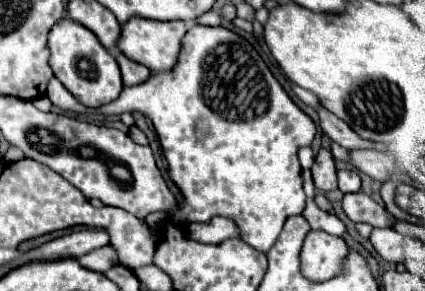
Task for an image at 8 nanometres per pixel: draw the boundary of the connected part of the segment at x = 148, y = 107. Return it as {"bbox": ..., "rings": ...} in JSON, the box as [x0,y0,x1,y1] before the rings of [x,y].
{"bbox":[45,26,315,252],"rings":[[[191,26],[183,36],[179,62],[175,62],[169,72],[151,74],[147,82],[123,88],[121,96],[115,102],[99,110],[89,110],[81,106],[57,78],[49,82],[45,96],[61,110],[101,114],[123,114],[139,110],[149,116],[169,164],[169,178],[183,196],[183,202],[179,202],[175,210],[169,212],[169,220],[177,226],[209,222],[213,216],[231,218],[233,222],[237,222],[239,238],[243,242],[247,242],[259,252],[267,252],[279,238],[285,220],[305,210],[303,176],[297,160],[297,150],[313,142],[315,124],[285,94],[285,90],[273,78],[255,48],[223,26]]]}

